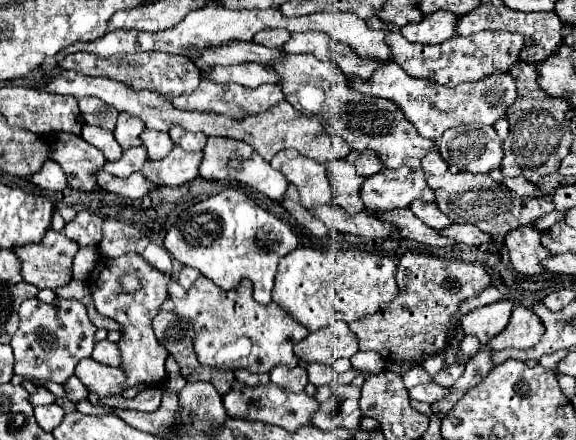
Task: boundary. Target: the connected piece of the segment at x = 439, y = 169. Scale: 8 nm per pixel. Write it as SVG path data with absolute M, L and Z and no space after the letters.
M437 147L423 157L421 161L425 171L425 181L435 191L435 203L439 209L451 217L455 223L471 223L493 237L505 237L511 229L521 229L525 225L533 227L533 223L555 209L553 201L545 197L519 197L505 185L497 183L489 175L469 175L469 173L449 173L447 163L441 159Z

